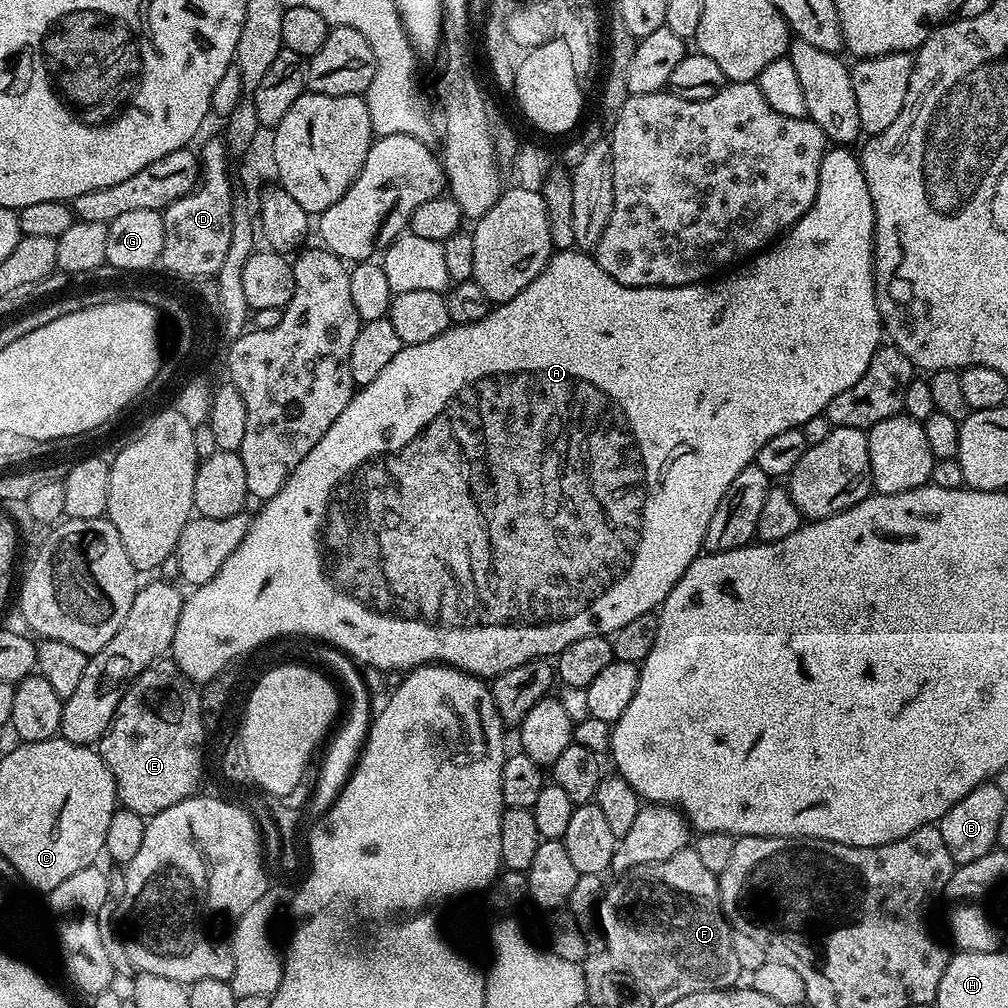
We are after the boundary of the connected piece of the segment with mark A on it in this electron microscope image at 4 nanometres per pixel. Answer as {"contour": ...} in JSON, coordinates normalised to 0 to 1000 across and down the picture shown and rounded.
{"contour":[[[825,145],[825,146],[822,146],[822,147],[821,147],[821,148],[820,148],[820,150],[818,150],[818,152],[817,152],[817,156],[816,156],[816,157],[815,157],[815,165],[814,165],[814,166],[813,166],[813,172],[813,172],[813,173],[812,173],[812,192],[811,192],[811,193],[810,193],[810,195],[809,195],[809,196],[808,196],[808,200],[807,200],[807,201],[806,201],[806,203],[805,203],[805,204],[804,204],[804,208],[800,208],[800,212],[796,212],[796,216],[795,216],[795,217],[794,217],[794,219],[792,219],[792,220],[791,220],[791,221],[790,221],[790,222],[788,222],[788,223],[786,223],[786,225],[785,225],[785,226],[783,226],[783,227],[782,227],[782,229],[781,229],[781,230],[779,230],[779,231],[777,231],[777,233],[775,233],[775,234],[774,234],[774,235],[773,235],[773,237],[771,237],[771,238],[770,238],[770,239],[769,239],[769,241],[767,241],[767,242],[766,242],[766,243],[765,243],[765,244],[763,244],[763,245],[761,245],[761,246],[759,246],[759,247],[757,247],[757,248],[755,248],[755,249],[753,249],[753,250],[751,250],[751,251],[749,251],[749,253],[747,253],[747,254],[746,254],[746,255],[745,255],[745,256],[742,256],[742,257],[739,257],[739,258],[738,258],[738,259],[737,259],[737,261],[735,261],[735,262],[734,262],[734,263],[733,263],[733,264],[730,264],[730,265],[727,265],[727,266],[726,266],[726,267],[725,267],[725,269],[723,269],[723,270],[726,270],[726,269],[727,269],[727,270],[726,270],[726,271],[724,271],[724,272],[723,272],[723,274],[718,274],[718,275],[716,275],[716,276],[715,276],[715,278],[710,278],[710,277],[711,277],[711,276],[706,276],[706,277],[703,277],[703,278],[702,278],[702,279],[701,279],[701,280],[695,280],[695,281],[692,281],[692,282],[682,282],[682,283],[681,283],[681,284],[669,284],[669,285],[668,285],[668,286],[630,286],[630,285],[629,285],[629,284],[617,284],[617,280],[609,280],[609,276],[605,276],[605,272],[601,272],[601,268],[597,268],[597,264],[593,264],[593,260],[592,260],[592,259],[591,259],[591,256],[590,256],[590,253],[587,253],[587,252],[584,252],[584,251],[583,251],[583,250],[582,250],[582,249],[579,249],[579,248],[556,248],[556,249],[553,249],[553,250],[552,250],[552,251],[551,251],[551,252],[550,252],[550,253],[549,253],[549,254],[547,254],[547,256],[545,256],[545,258],[544,258],[544,262],[543,262],[543,263],[542,263],[542,265],[540,265],[540,267],[539,267],[539,268],[538,268],[538,272],[534,272],[534,276],[530,276],[530,280],[526,280],[526,284],[522,284],[522,288],[518,288],[518,292],[510,292],[510,296],[506,296],[506,300],[502,300],[502,301],[501,301],[501,302],[494,302],[494,303],[491,303],[491,305],[489,305],[489,307],[488,307],[488,310],[487,310],[487,311],[486,311],[486,312],[482,312],[482,315],[478,315],[478,316],[477,316],[477,317],[475,317],[475,318],[474,318],[474,319],[466,319],[466,320],[465,320],[465,321],[448,321],[448,322],[447,322],[447,323],[445,323],[445,325],[443,325],[443,326],[442,326],[442,327],[441,327],[441,329],[439,329],[439,330],[438,330],[438,331],[435,331],[435,335],[427,335],[427,339],[419,339],[419,340],[418,340],[418,341],[402,341],[402,342],[400,342],[400,344],[398,344],[398,347],[397,347],[397,349],[396,349],[396,350],[395,350],[395,351],[391,351],[391,355],[390,355],[390,357],[388,357],[388,359],[387,359],[387,360],[386,360],[386,361],[384,361],[384,363],[383,363],[383,364],[381,364],[381,366],[379,366],[379,371],[375,371],[375,375],[371,375],[371,379],[367,379],[367,380],[366,380],[366,381],[362,381],[362,382],[360,382],[360,384],[358,384],[358,385],[357,385],[357,386],[356,386],[356,387],[353,387],[353,388],[350,388],[350,391],[349,391],[349,398],[347,398],[347,399],[346,399],[346,401],[345,401],[345,402],[344,402],[344,403],[343,403],[343,407],[339,407],[339,411],[335,411],[335,415],[331,415],[331,423],[327,423],[327,427],[323,427],[323,431],[319,431],[319,435],[315,435],[315,442],[312,442],[312,446],[308,446],[308,450],[304,450],[304,454],[300,454],[300,458],[296,458],[296,462],[295,462],[295,463],[294,463],[294,464],[293,464],[293,465],[292,465],[292,467],[291,467],[291,468],[290,468],[290,469],[289,469],[289,470],[288,470],[288,474],[284,474],[284,478],[283,478],[283,479],[282,479],[282,481],[281,481],[281,482],[280,482],[280,486],[276,486],[276,490],[272,490],[272,494],[268,494],[268,495],[267,495],[267,496],[264,496],[264,497],[261,497],[261,499],[259,499],[259,500],[258,500],[258,501],[257,501],[257,503],[258,503],[258,509],[256,509],[256,510],[255,510],[255,512],[254,512],[254,513],[253,513],[253,512],[252,512],[252,511],[251,511],[251,512],[250,512],[250,513],[249,513],[249,516],[248,516],[248,519],[247,519],[247,522],[246,522],[246,528],[245,528],[245,529],[244,529],[244,531],[242,531],[242,533],[241,533],[241,534],[240,534],[240,538],[239,538],[239,539],[238,539],[238,541],[237,541],[237,542],[236,542],[236,546],[232,546],[232,550],[228,550],[228,554],[224,554],[224,558],[220,558],[220,565],[216,565],[216,569],[212,569],[212,573],[208,573],[208,577],[204,577],[204,578],[203,578],[203,579],[199,579],[199,580],[197,580],[197,581],[194,581],[194,582],[191,582],[191,583],[190,583],[190,584],[189,584],[189,586],[188,586],[188,587],[190,587],[190,588],[188,588],[188,589],[188,589],[188,588],[186,588],[186,591],[185,591],[185,594],[184,594],[184,597],[183,597],[183,600],[182,600],[182,601],[181,601],[181,605],[180,605],[180,606],[179,606],[179,608],[178,608],[178,609],[177,609],[177,621],[176,621],[176,622],[175,622],[175,624],[174,624],[174,625],[173,625],[173,633],[172,633],[172,634],[171,634],[171,641],[170,641],[170,644],[169,644],[169,651],[170,651],[170,654],[172,654],[172,655],[174,655],[174,657],[175,657],[175,659],[176,659],[176,661],[177,661],[177,662],[178,662],[178,663],[180,663],[180,664],[181,664],[181,666],[183,666],[183,670],[184,670],[184,671],[186,671],[186,672],[187,672],[187,674],[188,674],[188,675],[189,675],[189,676],[191,676],[191,677],[205,677],[205,676],[207,676],[207,675],[210,675],[210,674],[212,674],[212,673],[213,673],[213,671],[217,671],[217,670],[218,670],[218,668],[219,668],[219,667],[221,667],[221,666],[223,666],[223,664],[225,664],[225,663],[226,663],[226,662],[227,662],[227,660],[226,660],[226,658],[228,658],[228,657],[229,657],[229,655],[230,655],[230,654],[232,654],[232,653],[233,653],[233,651],[238,651],[238,650],[240,650],[240,649],[241,649],[241,647],[250,647],[250,646],[252,646],[252,648],[253,648],[253,647],[254,647],[254,646],[255,646],[255,644],[257,644],[257,643],[258,643],[258,642],[259,642],[259,641],[261,641],[261,640],[264,640],[264,639],[266,639],[266,638],[267,638],[267,637],[274,637],[274,636],[277,636],[277,635],[278,635],[278,634],[279,634],[279,633],[287,633],[287,632],[286,632],[286,631],[311,631],[311,633],[312,633],[312,634],[313,634],[313,637],[320,637],[320,638],[321,638],[321,639],[322,639],[322,640],[328,640],[328,641],[329,641],[329,642],[330,642],[330,643],[333,643],[333,644],[337,644],[337,645],[338,645],[338,646],[339,646],[339,647],[341,647],[341,648],[342,648],[342,650],[344,650],[344,651],[345,651],[345,652],[348,652],[348,653],[349,653],[349,655],[351,655],[351,656],[352,656],[352,658],[353,658],[353,659],[354,659],[354,660],[357,660],[357,661],[361,661],[361,659],[366,659],[366,661],[367,661],[367,662],[369,662],[369,663],[401,663],[401,664],[400,664],[400,665],[408,665],[408,664],[410,664],[410,663],[416,663],[416,662],[417,662],[417,660],[419,660],[419,659],[432,659],[432,658],[435,658],[435,659],[447,659],[447,660],[448,660],[448,662],[449,662],[449,663],[457,663],[457,664],[458,664],[458,666],[460,666],[460,667],[464,667],[464,668],[466,668],[466,669],[467,669],[467,670],[468,670],[468,671],[475,671],[475,672],[477,672],[477,673],[491,673],[491,672],[493,672],[493,671],[496,671],[496,670],[497,670],[497,669],[498,669],[498,668],[499,668],[499,667],[501,667],[501,666],[502,666],[502,665],[510,665],[510,661],[518,661],[518,657],[526,657],[526,656],[527,656],[527,655],[535,655],[535,654],[537,654],[537,653],[551,653],[551,652],[553,652],[553,651],[555,651],[555,650],[556,650],[556,647],[557,647],[557,646],[558,646],[558,645],[562,645],[562,641],[565,641],[565,637],[573,637],[573,633],[585,633],[585,632],[586,632],[586,631],[602,631],[602,632],[606,632],[606,630],[607,630],[607,628],[609,628],[609,627],[612,627],[612,626],[613,626],[613,625],[617,625],[617,621],[621,621],[621,617],[626,617],[626,615],[627,615],[627,614],[629,614],[629,613],[634,613],[634,612],[635,612],[635,610],[636,610],[636,609],[641,609],[641,608],[642,608],[642,607],[651,607],[651,606],[652,606],[652,604],[654,604],[654,602],[655,602],[655,600],[656,600],[656,599],[658,599],[658,598],[659,598],[659,594],[660,594],[660,593],[661,593],[661,592],[662,592],[662,591],[663,591],[663,590],[664,590],[664,589],[665,589],[665,585],[669,585],[669,581],[670,581],[670,580],[671,580],[671,579],[672,579],[672,578],[673,578],[673,576],[675,576],[675,574],[676,574],[676,573],[677,573],[677,569],[681,569],[681,565],[682,565],[682,564],[683,564],[683,563],[684,563],[684,562],[685,562],[685,558],[688,558],[688,557],[689,557],[689,556],[690,556],[690,553],[691,553],[691,552],[693,552],[693,551],[695,551],[695,548],[696,548],[696,545],[697,545],[697,544],[698,544],[698,535],[699,535],[699,534],[700,534],[700,522],[704,522],[704,514],[705,514],[705,513],[706,513],[706,511],[707,511],[707,510],[708,510],[708,506],[712,506],[712,498],[716,498],[716,490],[720,490],[720,486],[724,486],[724,478],[728,478],[728,474],[732,474],[732,470],[736,470],[736,466],[740,466],[740,462],[741,462],[741,461],[742,461],[742,460],[744,460],[744,459],[747,459],[747,457],[749,457],[749,455],[750,455],[750,451],[751,451],[751,450],[752,450],[752,446],[756,446],[756,441],[757,441],[757,440],[759,440],[759,439],[760,439],[760,438],[761,438],[761,437],[763,437],[763,435],[768,435],[768,431],[776,431],[776,427],[784,427],[784,426],[785,426],[785,425],[793,425],[793,426],[797,426],[797,424],[798,424],[798,421],[799,421],[799,420],[800,420],[800,419],[804,419],[804,415],[808,415],[808,414],[809,414],[809,413],[813,413],[813,412],[814,412],[814,410],[816,410],[816,407],[817,407],[817,404],[818,404],[818,403],[819,403],[819,402],[820,402],[820,401],[821,401],[821,400],[823,400],[823,399],[824,399],[824,398],[825,398],[825,397],[826,397],[826,395],[827,395],[827,394],[828,394],[828,393],[830,393],[830,392],[831,392],[831,391],[835,391],[835,387],[843,387],[843,383],[847,383],[847,379],[851,379],[851,375],[855,375],[855,371],[859,371],[859,363],[863,363],[863,355],[867,355],[867,351],[868,351],[868,350],[869,350],[869,348],[871,348],[871,346],[873,346],[873,345],[874,345],[874,343],[875,343],[875,334],[876,334],[876,333],[877,333],[877,322],[876,322],[876,321],[874,321],[874,320],[873,320],[873,313],[872,313],[872,312],[871,312],[871,300],[870,300],[870,299],[869,299],[869,273],[867,273],[867,264],[866,264],[866,263],[865,263],[865,245],[866,245],[866,244],[867,244],[867,200],[863,200],[863,188],[862,188],[862,188],[861,188],[861,186],[860,186],[860,185],[859,185],[859,177],[858,177],[858,176],[857,176],[857,170],[856,170],[856,169],[855,169],[855,165],[854,165],[854,164],[853,164],[853,157],[852,157],[852,154],[850,154],[850,152],[849,152],[849,151],[848,151],[848,150],[846,150],[846,151],[845,151],[845,150],[846,150],[846,148],[845,148],[845,147],[844,147],[844,146],[841,146],[841,145]]]}

